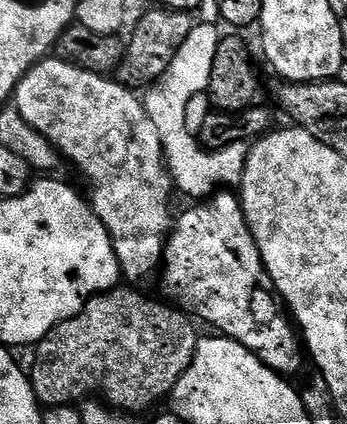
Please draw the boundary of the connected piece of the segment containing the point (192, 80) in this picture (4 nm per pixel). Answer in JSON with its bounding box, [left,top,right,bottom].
[143,22,238,201]

